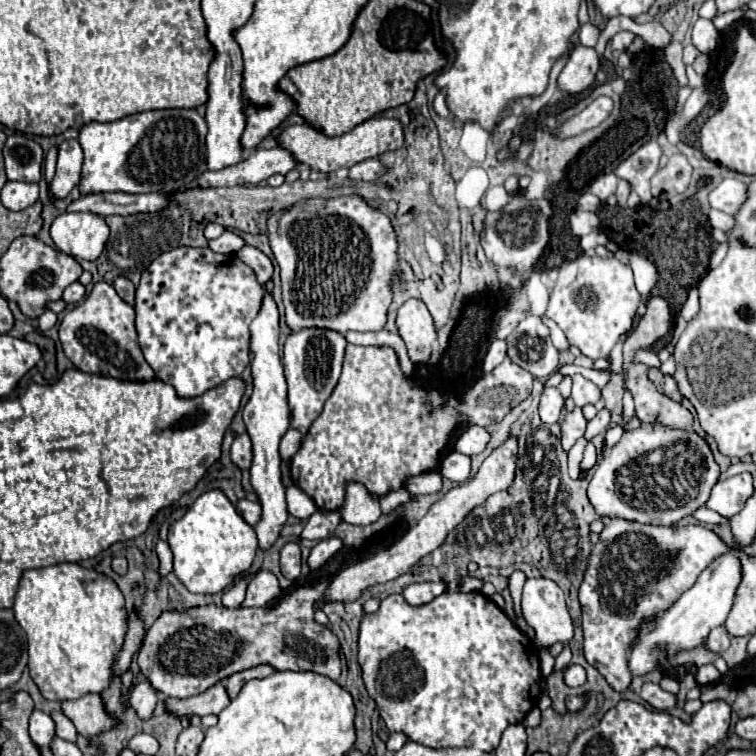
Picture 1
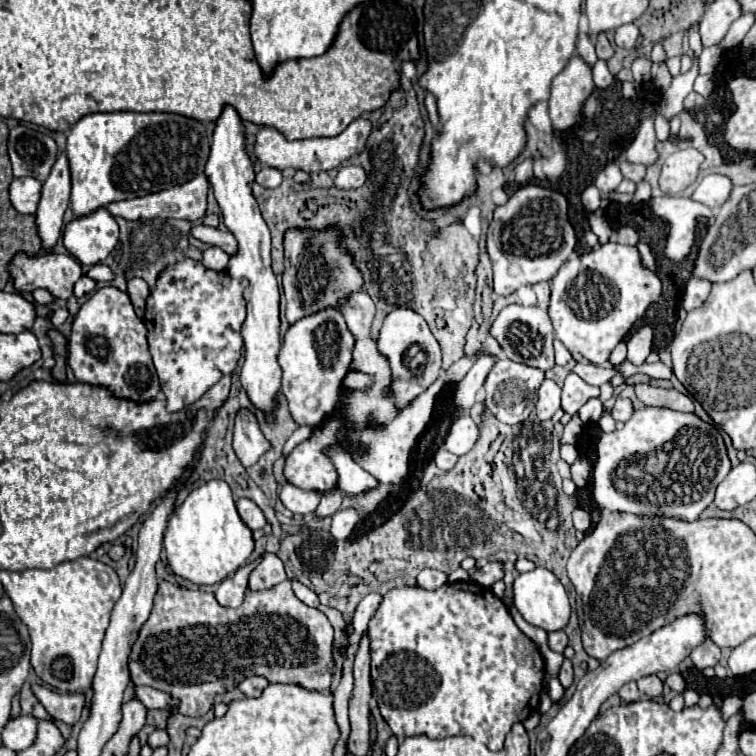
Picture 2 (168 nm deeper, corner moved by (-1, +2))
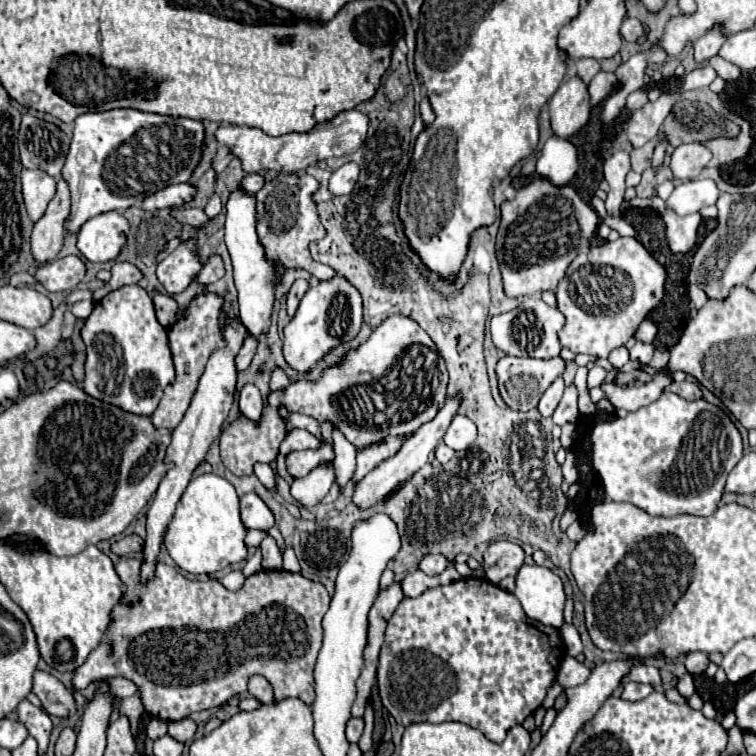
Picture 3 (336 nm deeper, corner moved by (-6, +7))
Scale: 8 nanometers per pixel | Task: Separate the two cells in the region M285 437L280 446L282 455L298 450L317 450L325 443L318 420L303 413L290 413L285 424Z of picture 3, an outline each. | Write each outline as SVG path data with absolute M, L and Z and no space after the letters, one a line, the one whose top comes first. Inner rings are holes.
M290 413L289 421L287 421L285 426L285 435L287 435L289 429L293 429L293 427L299 427L300 429L309 431L316 437L323 436L321 435L321 427L319 427L318 420L314 419L314 417L310 417L310 415L303 415L303 413Z
M293 427L293 429L289 429L289 432L285 435L279 453L286 456L288 453L298 450L317 450L322 447L325 442L325 438L323 437L316 437L309 431L305 431L305 429Z

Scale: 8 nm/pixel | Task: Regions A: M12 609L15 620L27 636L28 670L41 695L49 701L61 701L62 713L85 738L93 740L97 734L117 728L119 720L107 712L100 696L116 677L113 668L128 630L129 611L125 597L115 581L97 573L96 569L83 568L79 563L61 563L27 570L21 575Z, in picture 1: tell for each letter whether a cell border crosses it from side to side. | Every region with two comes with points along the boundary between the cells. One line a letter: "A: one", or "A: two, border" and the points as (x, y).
A: two, border (99, 694), (96, 692), (85, 693), (76, 699), (63, 700), (61, 702)

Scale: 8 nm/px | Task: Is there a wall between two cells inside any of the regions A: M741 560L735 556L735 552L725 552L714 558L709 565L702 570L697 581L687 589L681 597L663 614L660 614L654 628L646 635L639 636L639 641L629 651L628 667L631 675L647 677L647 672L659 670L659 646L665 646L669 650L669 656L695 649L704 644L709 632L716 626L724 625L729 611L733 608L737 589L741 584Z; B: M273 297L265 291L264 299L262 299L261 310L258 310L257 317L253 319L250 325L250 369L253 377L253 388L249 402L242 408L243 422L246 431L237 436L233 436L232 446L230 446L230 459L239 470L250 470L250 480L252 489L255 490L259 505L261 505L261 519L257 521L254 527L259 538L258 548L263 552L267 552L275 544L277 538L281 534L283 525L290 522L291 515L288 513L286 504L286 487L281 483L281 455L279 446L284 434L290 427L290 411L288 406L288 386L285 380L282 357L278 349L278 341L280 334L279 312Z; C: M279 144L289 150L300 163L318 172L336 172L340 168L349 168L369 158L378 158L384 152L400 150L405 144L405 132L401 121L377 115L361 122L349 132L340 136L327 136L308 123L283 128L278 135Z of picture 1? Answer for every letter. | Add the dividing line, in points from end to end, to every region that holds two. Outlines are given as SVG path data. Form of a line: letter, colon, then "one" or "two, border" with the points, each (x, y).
A: one
B: two, border (246, 431), (252, 453), (250, 469)
C: one

